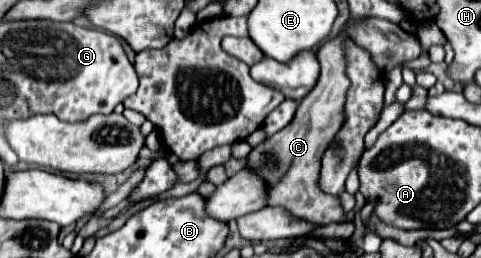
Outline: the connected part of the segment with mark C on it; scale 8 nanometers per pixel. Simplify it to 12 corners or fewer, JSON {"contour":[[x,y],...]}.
{"contour":[[345,32],[317,50],[319,82],[245,168],[267,206],[321,226],[347,220],[319,186],[343,124]]}

